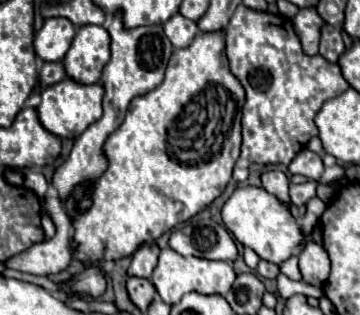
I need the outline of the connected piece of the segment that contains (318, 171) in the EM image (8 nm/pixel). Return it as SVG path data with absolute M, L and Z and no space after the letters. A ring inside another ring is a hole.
M304 148L304 150L300 150L300 154L296 154L296 158L288 164L288 172L290 172L290 174L302 174L302 176L306 176L308 180L318 180L318 178L322 176L322 172L324 172L324 164L322 164L322 158L320 158L316 152Z

